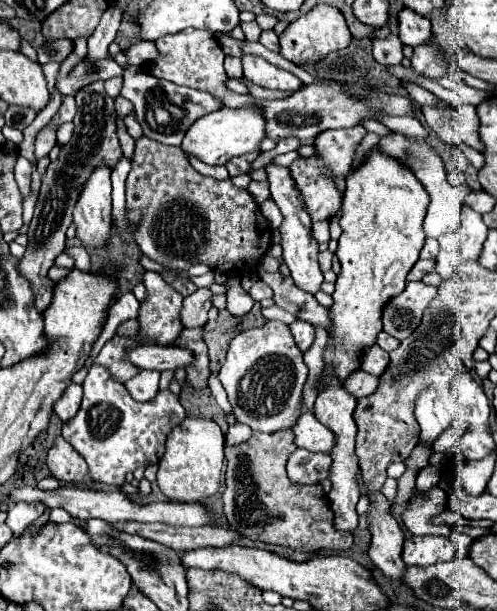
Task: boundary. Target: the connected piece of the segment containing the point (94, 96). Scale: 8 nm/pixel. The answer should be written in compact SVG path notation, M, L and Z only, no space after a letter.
M95 81L87 87L83 87L83 91L79 91L75 95L77 115L73 119L73 123L75 123L73 139L61 147L59 159L49 163L47 173L43 175L41 199L37 201L35 215L33 215L33 221L27 231L27 237L29 237L27 251L17 265L23 279L27 279L27 283L31 283L31 289L35 295L35 309L39 313L43 313L43 309L47 309L47 305L51 301L53 281L47 279L47 269L53 265L55 257L59 253L63 253L63 249L65 249L65 231L71 225L73 207L77 203L83 183L87 181L87 177L99 163L107 163L109 167L115 167L115 163L121 157L121 145L119 145L119 139L115 133L115 99L105 93L103 83L105 81Z

